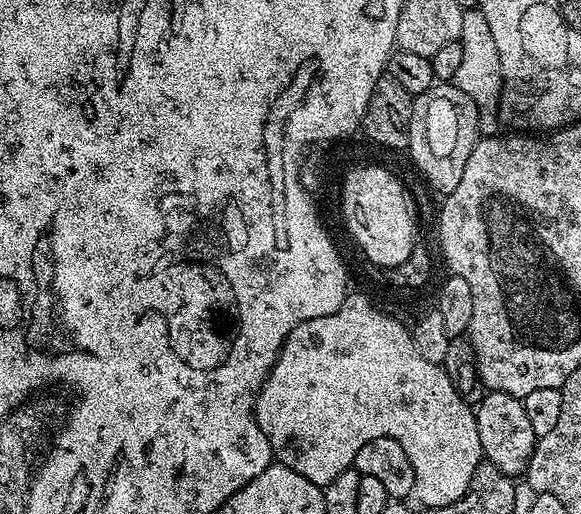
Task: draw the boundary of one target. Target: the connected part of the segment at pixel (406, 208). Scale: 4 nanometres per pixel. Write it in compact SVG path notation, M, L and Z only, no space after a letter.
M361 163L345 174L340 184L340 212L342 220L351 224L352 231L359 237L360 243L367 249L373 260L384 264L394 264L404 260L411 248L412 231L418 228L416 208L404 189L396 172L389 175L379 170L379 163L366 165Z

